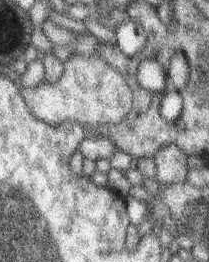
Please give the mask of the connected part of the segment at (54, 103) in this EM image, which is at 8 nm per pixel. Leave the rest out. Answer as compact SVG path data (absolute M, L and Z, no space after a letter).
M98 53L71 55L62 62L62 74L53 83L41 82L32 88L21 88L21 97L32 116L47 125L63 122L79 124L85 137L99 137L97 128L103 124L114 124L123 119L132 106L132 91L110 65Z

